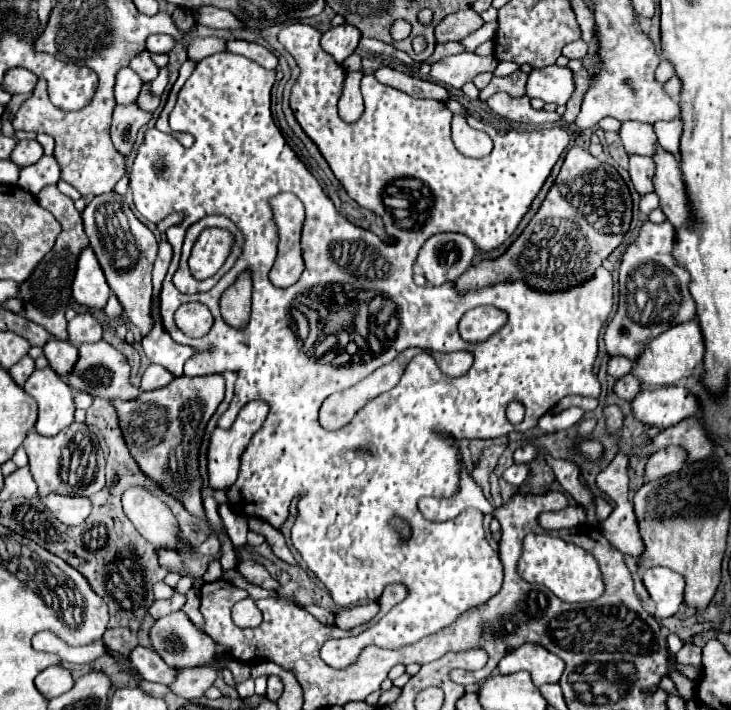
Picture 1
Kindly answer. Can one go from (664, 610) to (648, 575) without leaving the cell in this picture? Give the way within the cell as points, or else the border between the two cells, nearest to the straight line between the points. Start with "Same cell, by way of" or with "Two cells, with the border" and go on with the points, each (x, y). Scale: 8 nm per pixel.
Same cell, by way of (660, 593)

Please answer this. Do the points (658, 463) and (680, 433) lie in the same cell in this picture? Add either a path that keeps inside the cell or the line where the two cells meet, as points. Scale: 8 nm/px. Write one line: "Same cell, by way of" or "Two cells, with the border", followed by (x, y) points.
Two cells, with the border (647, 459), (663, 448), (678, 446), (684, 448), (686, 452), (684, 465)

